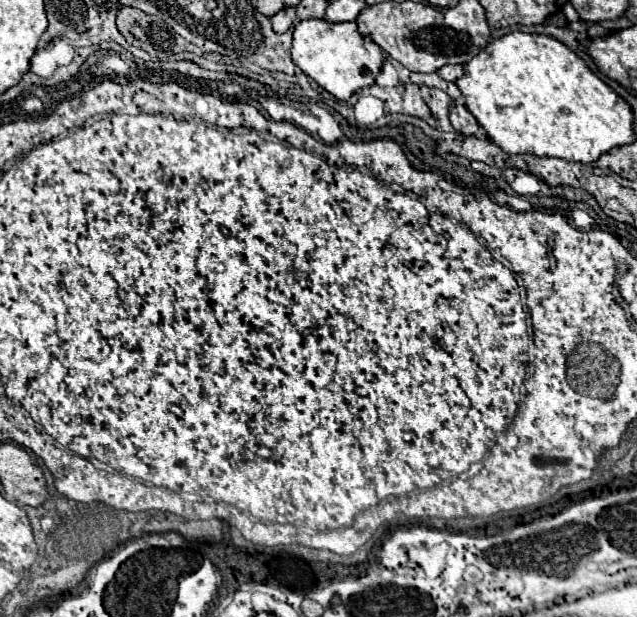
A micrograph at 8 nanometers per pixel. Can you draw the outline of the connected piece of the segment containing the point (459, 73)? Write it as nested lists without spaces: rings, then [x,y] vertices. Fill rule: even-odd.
[[[445,65],[439,69],[439,75],[445,79],[445,81],[457,81],[465,75],[465,67],[463,65]]]

